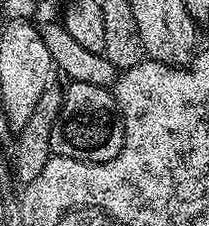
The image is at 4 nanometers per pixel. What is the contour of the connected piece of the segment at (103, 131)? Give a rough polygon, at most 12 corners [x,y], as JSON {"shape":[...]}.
{"shape":[[70,82],[51,152],[105,163],[123,146],[110,88]]}

